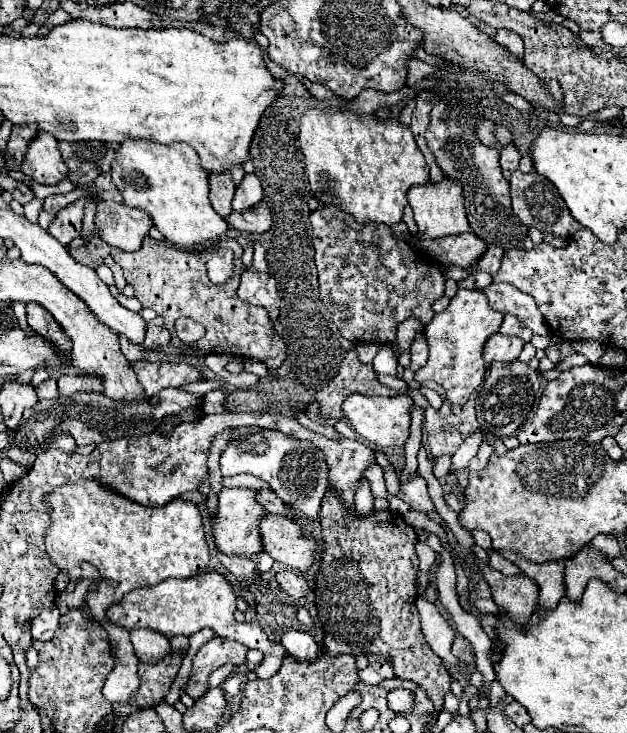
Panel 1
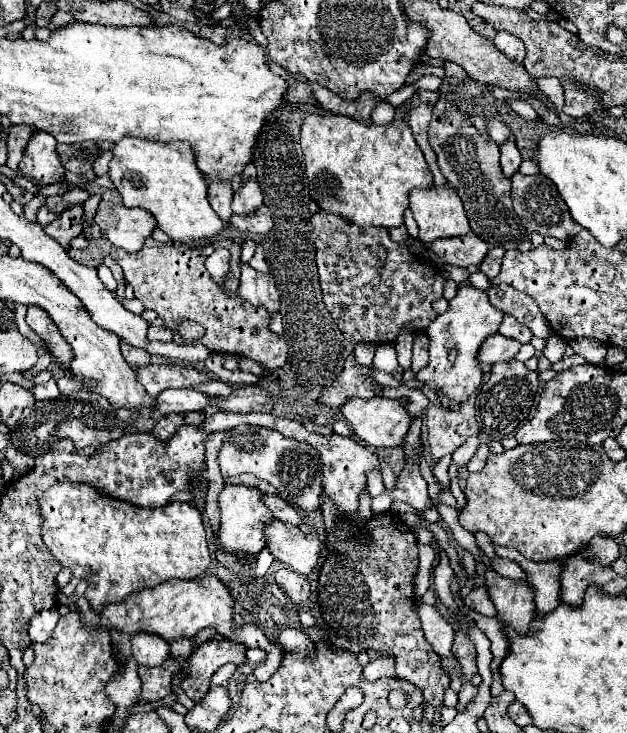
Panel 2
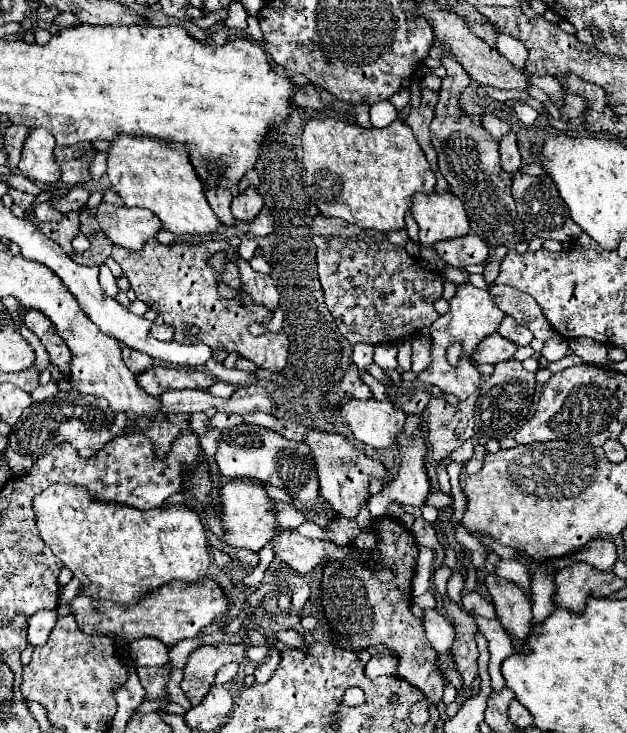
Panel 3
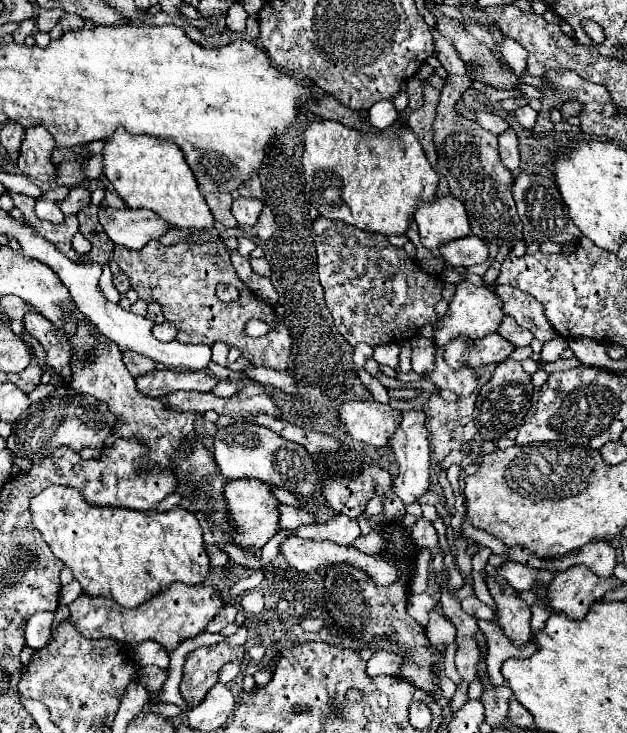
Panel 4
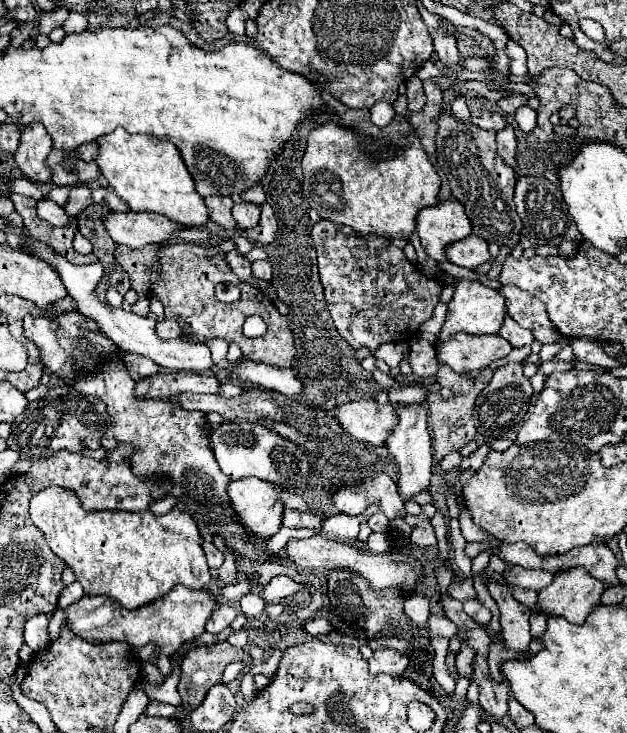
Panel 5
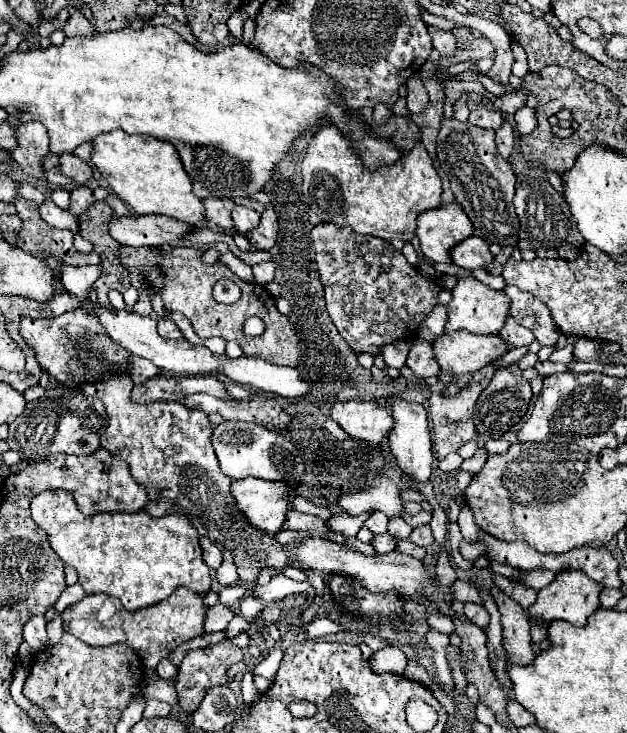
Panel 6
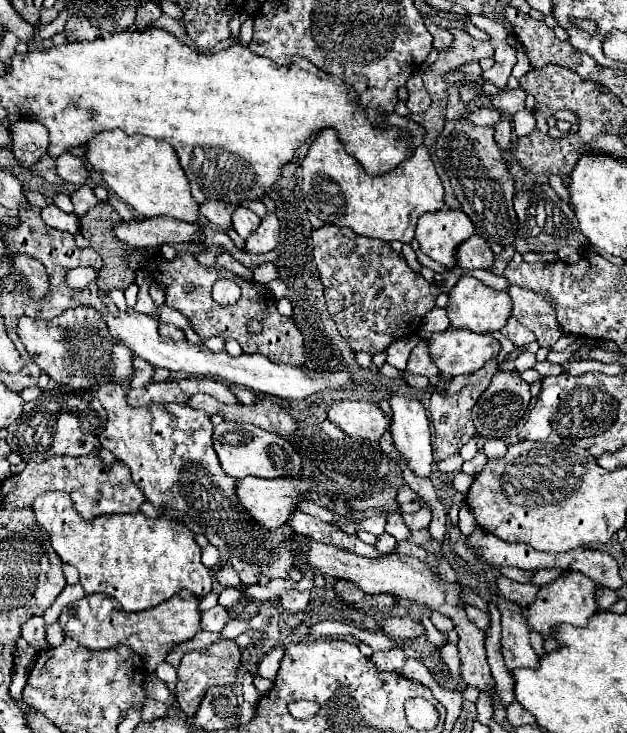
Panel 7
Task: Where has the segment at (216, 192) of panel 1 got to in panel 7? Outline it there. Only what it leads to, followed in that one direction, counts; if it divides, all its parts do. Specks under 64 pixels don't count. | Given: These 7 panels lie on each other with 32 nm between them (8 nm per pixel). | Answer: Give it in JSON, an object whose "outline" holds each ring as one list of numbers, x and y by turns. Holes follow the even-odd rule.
{"outline":[[206,200,200,204,200,214,206,216,212,224,220,226,222,230,232,228,232,210,234,210,232,204,220,200]]}

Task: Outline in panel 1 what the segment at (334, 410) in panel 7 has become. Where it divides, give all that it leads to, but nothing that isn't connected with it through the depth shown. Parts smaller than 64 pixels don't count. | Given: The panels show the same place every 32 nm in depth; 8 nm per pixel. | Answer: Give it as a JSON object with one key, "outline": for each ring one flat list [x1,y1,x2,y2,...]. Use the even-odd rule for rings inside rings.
{"outline":[[352,394,344,400,342,410,350,420,350,426,368,442,376,446,404,446,410,436,410,406,412,400,408,396,364,396]]}

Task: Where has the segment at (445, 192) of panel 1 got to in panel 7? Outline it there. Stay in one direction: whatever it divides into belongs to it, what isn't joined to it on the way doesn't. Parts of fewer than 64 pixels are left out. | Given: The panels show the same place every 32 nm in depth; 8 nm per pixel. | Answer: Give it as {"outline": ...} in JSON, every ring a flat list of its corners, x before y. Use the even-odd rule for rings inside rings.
{"outline":[[456,208,426,212,424,216,420,216,416,228,416,240,420,242,420,250,448,268,456,266,454,252,472,234,474,226,470,218]]}

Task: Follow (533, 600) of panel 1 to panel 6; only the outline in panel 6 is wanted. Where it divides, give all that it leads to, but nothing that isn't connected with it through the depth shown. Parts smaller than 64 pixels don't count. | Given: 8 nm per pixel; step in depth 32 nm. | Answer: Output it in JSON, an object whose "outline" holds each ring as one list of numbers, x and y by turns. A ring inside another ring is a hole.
{"outline":[[492,586,492,598,496,600,502,612,502,636,504,636,502,646,508,654,508,662,530,664,534,660,534,652,530,648,528,610,524,610,498,586]]}

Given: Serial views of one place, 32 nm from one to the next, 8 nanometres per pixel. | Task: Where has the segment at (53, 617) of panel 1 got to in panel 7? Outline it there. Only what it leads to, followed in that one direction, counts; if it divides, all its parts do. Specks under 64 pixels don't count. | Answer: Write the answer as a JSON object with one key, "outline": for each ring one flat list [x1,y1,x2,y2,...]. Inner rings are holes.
{"outline":[[32,616,24,626,22,626,22,638,38,648,38,650,44,650,48,648,48,642,46,642,46,630,44,630,44,618,42,616]]}

